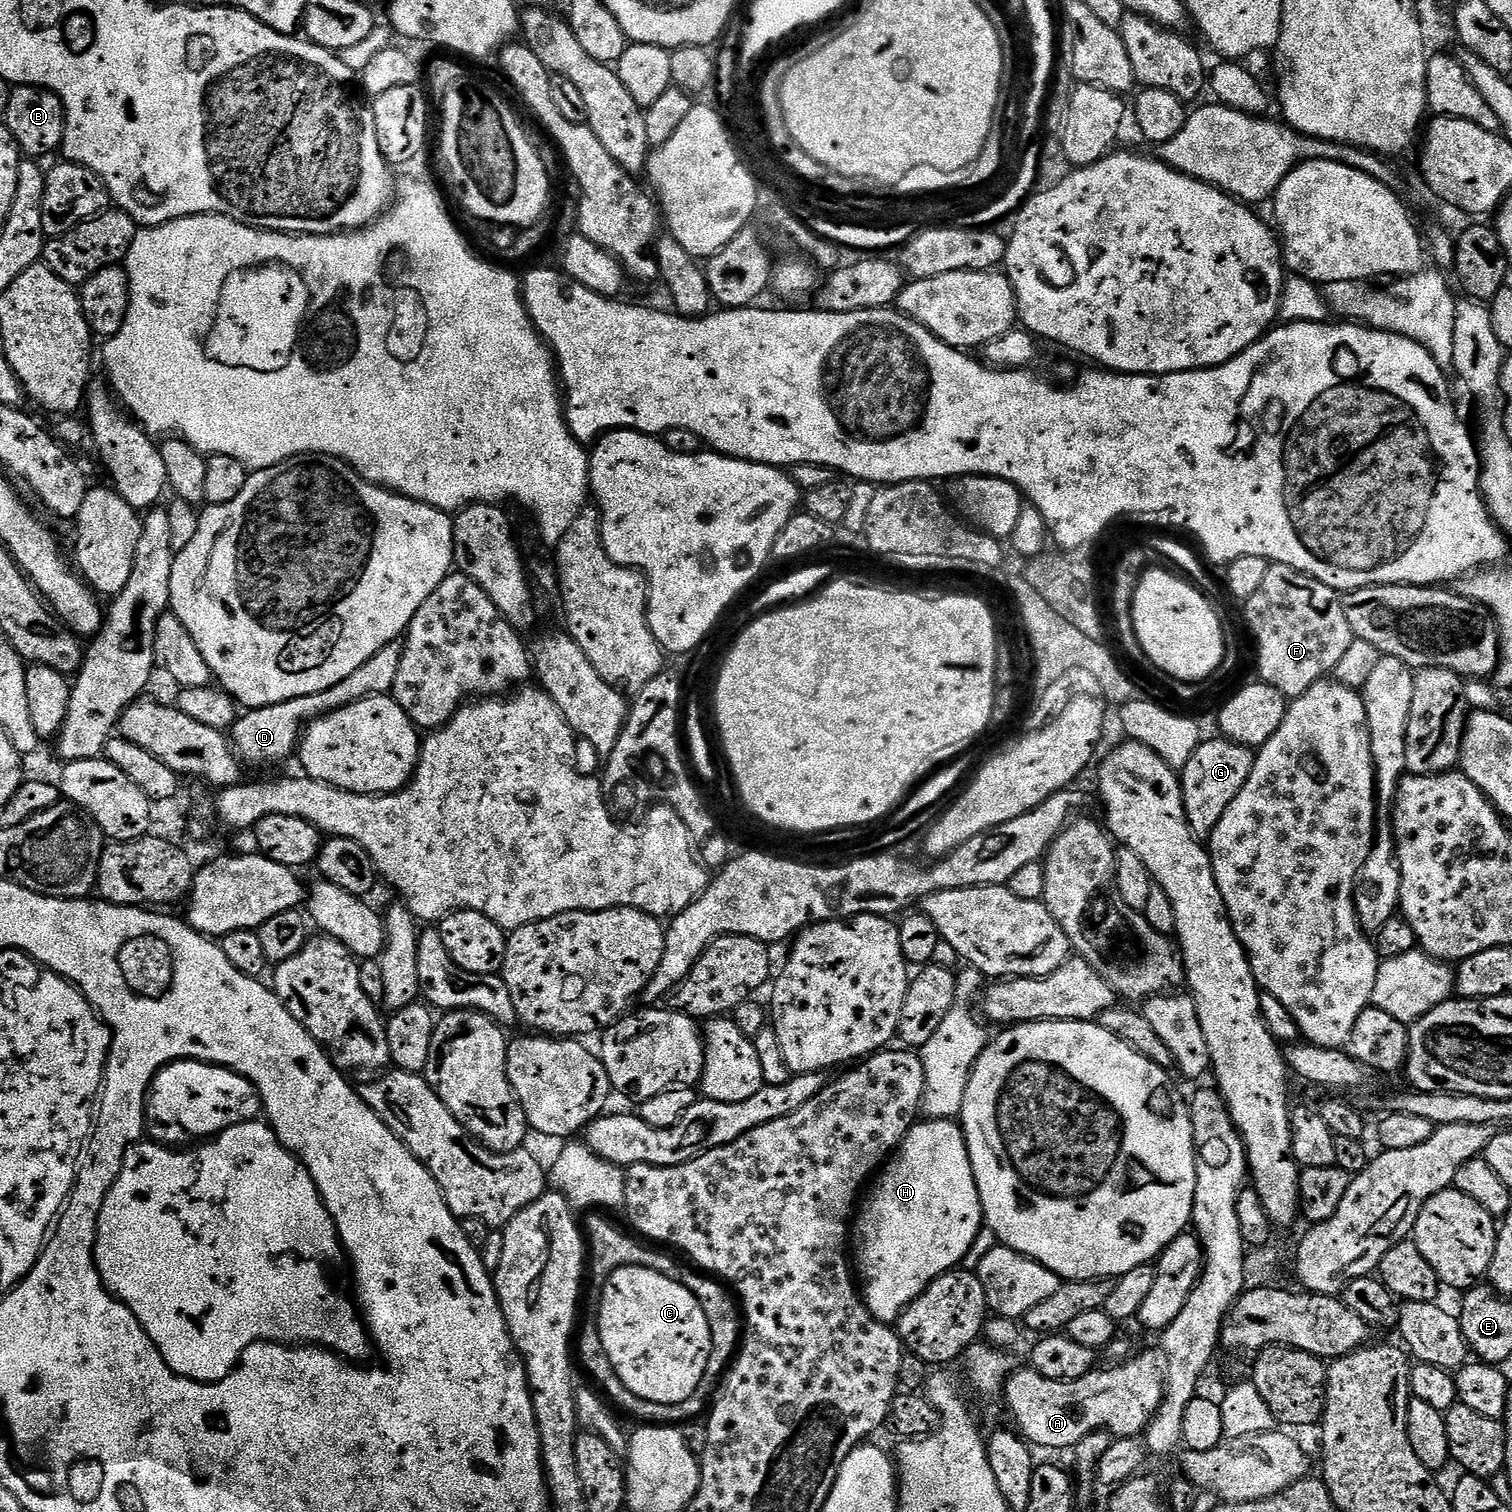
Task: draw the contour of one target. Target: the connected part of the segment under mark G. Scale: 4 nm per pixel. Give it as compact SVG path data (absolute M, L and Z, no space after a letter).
M1227 738L1215 739L1205 739L1200 743L1179 773L1186 818L1193 832L1201 838L1207 838L1214 826L1218 826L1218 818L1222 818L1222 814L1226 814L1226 806L1238 798L1238 790L1246 786L1246 778L1250 778L1250 770L1256 761L1253 749L1248 745L1235 744Z

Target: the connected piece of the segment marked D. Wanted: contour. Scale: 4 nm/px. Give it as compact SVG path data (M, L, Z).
M400 642L382 646L382 650L374 654L374 658L362 662L362 666L358 666L358 670L350 674L350 678L342 678L342 682L338 682L338 686L330 686L330 690L306 694L302 698L290 698L286 702L270 706L247 709L243 714L237 715L236 722L230 729L232 751L245 765L276 764L279 760L286 759L291 752L293 755L297 751L305 727L312 721L359 700L389 695L394 686L394 677L398 675L398 662L402 662L403 649L403 643Z

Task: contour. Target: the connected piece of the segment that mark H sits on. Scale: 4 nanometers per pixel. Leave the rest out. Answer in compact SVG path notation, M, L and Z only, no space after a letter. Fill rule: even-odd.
M924 1118L913 1124L895 1155L879 1169L875 1180L871 1185L872 1193L863 1197L855 1213L850 1240L854 1245L854 1264L862 1281L864 1304L875 1320L892 1326L910 1302L921 1296L942 1273L959 1269L963 1265L960 1263L968 1260L974 1238L978 1238L980 1229L985 1227L984 1207L978 1194L964 1129L955 1119Z

